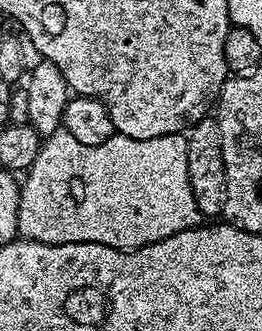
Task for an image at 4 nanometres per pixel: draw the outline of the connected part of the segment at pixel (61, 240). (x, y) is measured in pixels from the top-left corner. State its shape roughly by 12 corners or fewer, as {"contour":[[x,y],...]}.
{"contour":[[64,128],[20,183],[17,232],[138,250],[203,216],[188,137]]}

